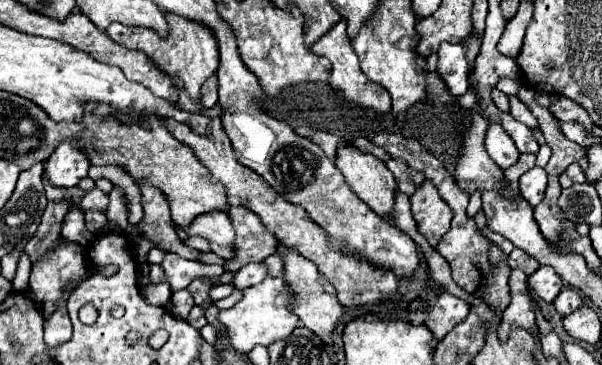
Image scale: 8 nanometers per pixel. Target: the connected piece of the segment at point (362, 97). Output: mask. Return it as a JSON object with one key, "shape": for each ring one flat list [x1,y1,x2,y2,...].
{"shape":[[339,21,335,27,331,27,319,41,315,41,315,45,311,45,311,51,315,55,323,55,331,61,331,77,329,83,333,85,333,89,339,89,343,93,343,97,347,97,347,101,355,101,363,107,371,107,377,113,385,113,391,109,391,99,387,89,383,89,379,83,369,81,359,65,359,59,355,57,355,51,351,47,351,39,347,37,347,21]]}

